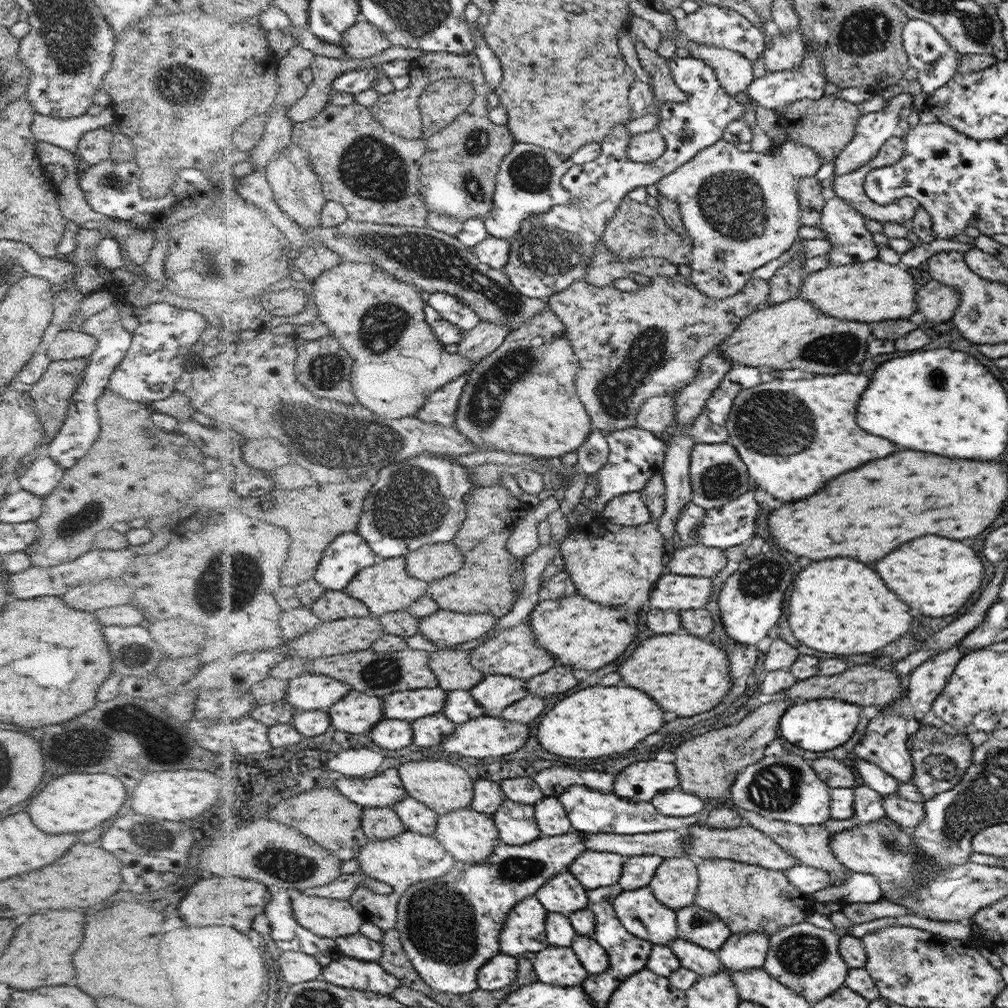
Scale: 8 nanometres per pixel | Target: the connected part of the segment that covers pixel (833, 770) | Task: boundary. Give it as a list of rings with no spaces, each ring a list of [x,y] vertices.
[[[821,757],[820,760],[814,760],[811,765],[818,778],[830,789],[855,788],[859,785],[858,776],[850,763],[844,764],[836,759]]]

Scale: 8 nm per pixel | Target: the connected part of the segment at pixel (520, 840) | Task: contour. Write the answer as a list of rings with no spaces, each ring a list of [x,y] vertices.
[[[505,799],[491,816],[499,830],[501,844],[520,846],[541,837],[533,806]]]

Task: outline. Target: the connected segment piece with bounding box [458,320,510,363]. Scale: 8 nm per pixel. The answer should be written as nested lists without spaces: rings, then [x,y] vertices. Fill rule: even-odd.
[[[482,320],[464,335],[465,339],[459,344],[458,352],[478,363],[500,347],[508,333],[509,326]]]

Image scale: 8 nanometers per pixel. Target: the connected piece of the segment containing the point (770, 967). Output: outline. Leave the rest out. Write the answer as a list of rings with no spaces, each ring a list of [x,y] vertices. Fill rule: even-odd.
[[[807,921],[782,928],[769,936],[769,949],[763,969],[808,1002],[818,1002],[836,993],[848,980],[849,965],[841,957],[840,938],[834,931]]]

